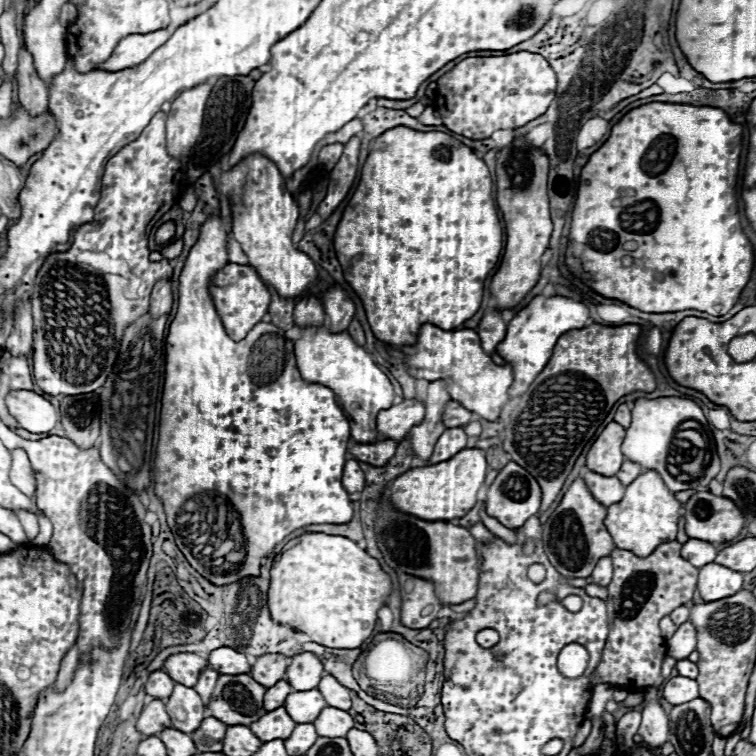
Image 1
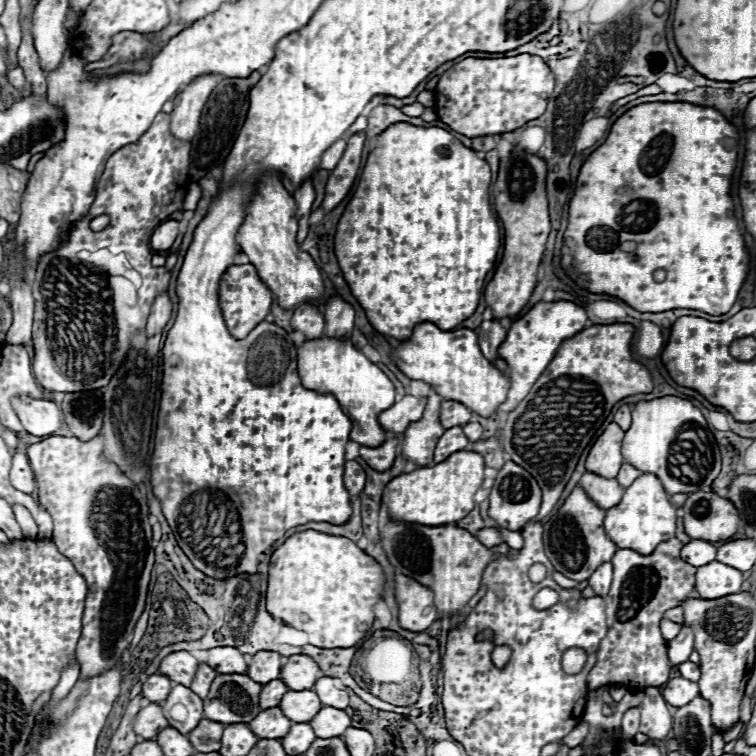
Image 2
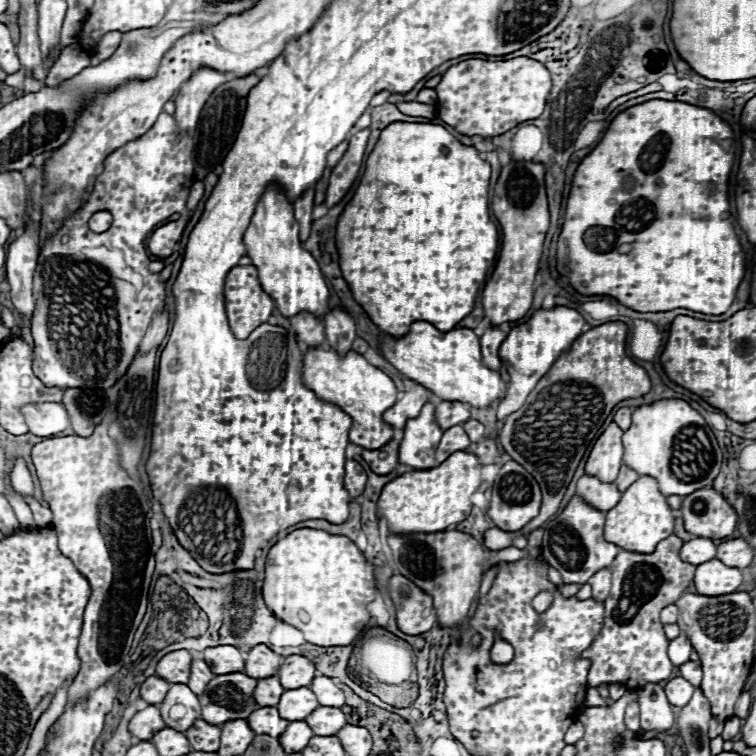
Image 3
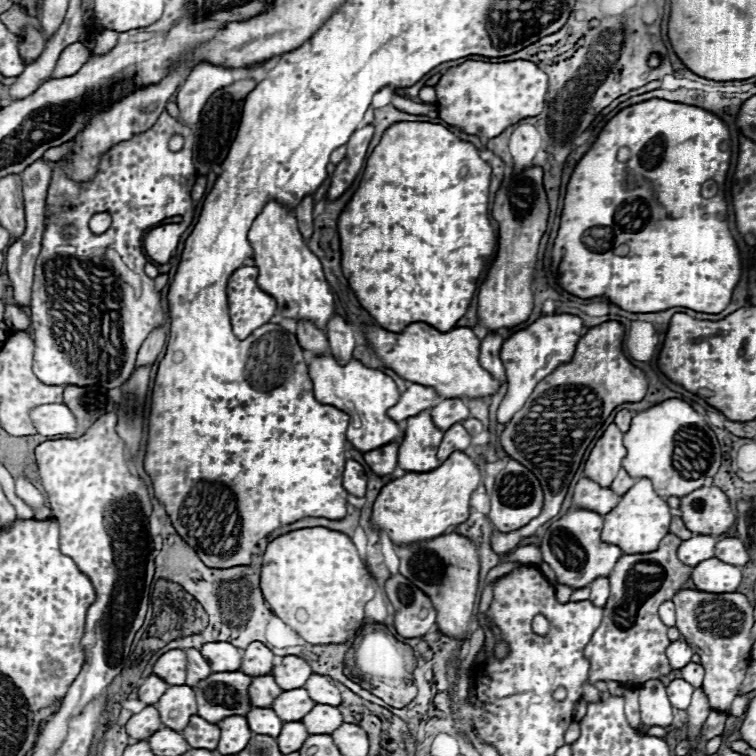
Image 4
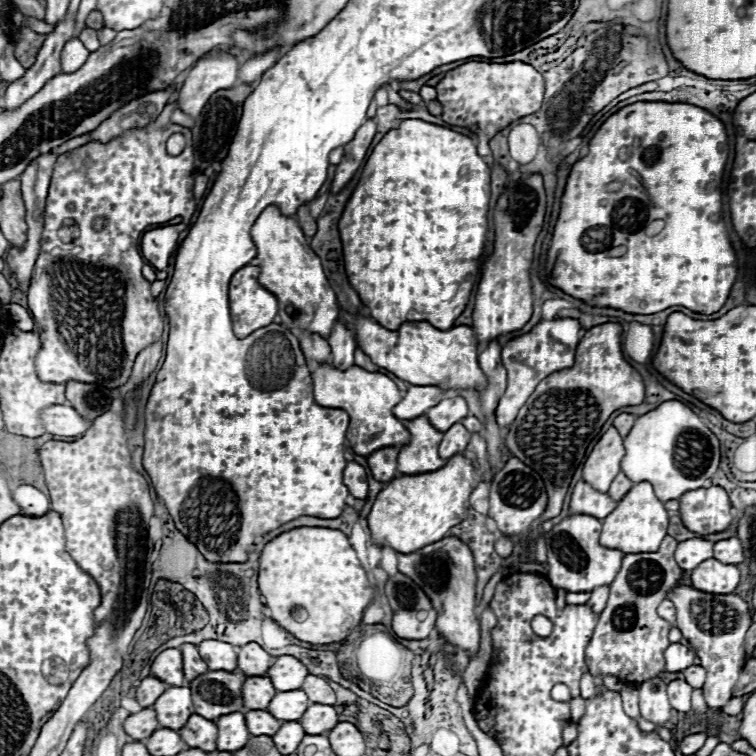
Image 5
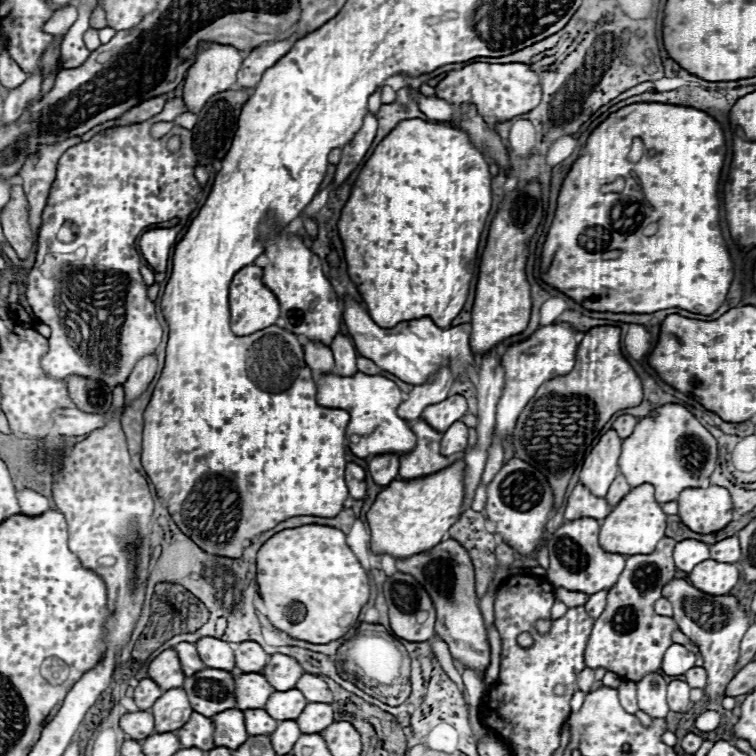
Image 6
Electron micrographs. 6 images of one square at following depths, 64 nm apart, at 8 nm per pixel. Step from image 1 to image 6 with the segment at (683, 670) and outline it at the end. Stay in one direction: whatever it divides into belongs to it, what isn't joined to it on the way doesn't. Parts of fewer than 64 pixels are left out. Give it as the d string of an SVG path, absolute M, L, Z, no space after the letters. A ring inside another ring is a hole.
M694 666L686 672L686 682L692 686L692 688L704 688L706 684L706 670L702 666Z

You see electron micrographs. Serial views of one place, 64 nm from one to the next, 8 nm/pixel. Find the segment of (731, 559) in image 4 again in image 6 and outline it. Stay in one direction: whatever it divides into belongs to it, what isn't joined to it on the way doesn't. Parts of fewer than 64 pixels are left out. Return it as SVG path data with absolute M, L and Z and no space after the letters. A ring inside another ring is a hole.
M730 536L730 538L724 538L716 544L710 546L710 552L712 552L712 560L718 560L718 562L728 562L728 564L734 564L740 560L740 544L738 544L738 536Z

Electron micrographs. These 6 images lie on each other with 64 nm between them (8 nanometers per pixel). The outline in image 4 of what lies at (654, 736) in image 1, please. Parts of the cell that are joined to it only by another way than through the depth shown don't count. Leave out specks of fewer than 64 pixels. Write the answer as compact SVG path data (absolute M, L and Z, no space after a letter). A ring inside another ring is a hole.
M648 680L640 686L640 714L646 726L666 728L672 724L672 706L660 680Z

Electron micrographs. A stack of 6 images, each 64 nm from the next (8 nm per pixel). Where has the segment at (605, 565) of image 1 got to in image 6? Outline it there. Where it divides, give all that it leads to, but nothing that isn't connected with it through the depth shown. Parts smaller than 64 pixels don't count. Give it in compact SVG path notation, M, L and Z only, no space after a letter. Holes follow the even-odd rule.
M600 590L600 592L596 592L596 594L592 594L590 598L588 598L588 602L584 604L586 608L588 608L588 612L590 612L590 616L592 618L598 618L600 614L602 614L602 610L604 610L604 606L606 606L606 590Z

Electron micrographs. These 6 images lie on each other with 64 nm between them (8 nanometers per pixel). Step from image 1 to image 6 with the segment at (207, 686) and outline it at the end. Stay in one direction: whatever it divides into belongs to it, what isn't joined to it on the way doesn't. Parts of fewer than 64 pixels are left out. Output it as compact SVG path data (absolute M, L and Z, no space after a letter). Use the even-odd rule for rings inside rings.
M180 642L176 646L176 652L180 656L180 662L182 662L182 668L184 668L184 674L186 676L194 676L196 672L204 670L206 666L202 664L202 660L198 658L198 652L196 652L196 646L190 644L190 642Z

